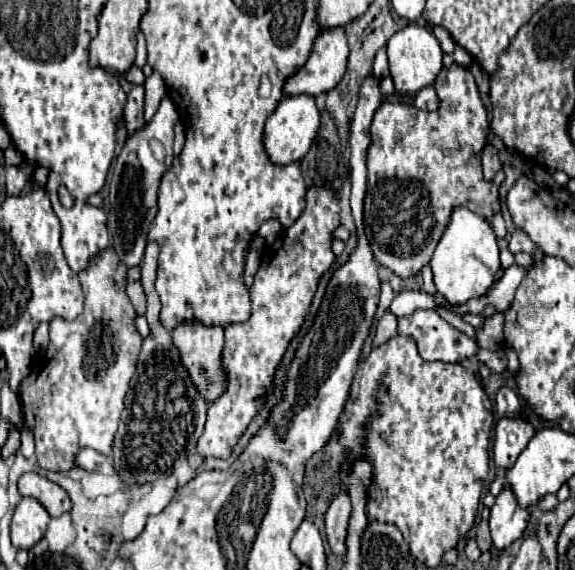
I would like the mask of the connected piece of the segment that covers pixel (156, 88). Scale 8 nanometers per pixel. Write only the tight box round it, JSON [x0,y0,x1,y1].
[144,71,166,121]

